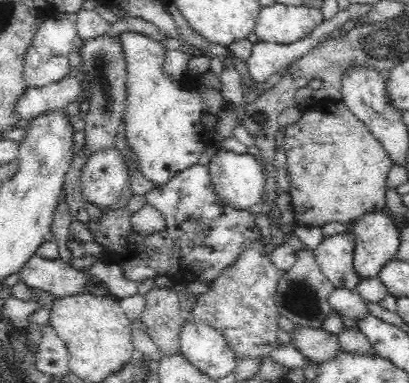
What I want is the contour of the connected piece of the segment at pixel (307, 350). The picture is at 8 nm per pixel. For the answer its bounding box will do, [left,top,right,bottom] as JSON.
[294,325,344,364]

